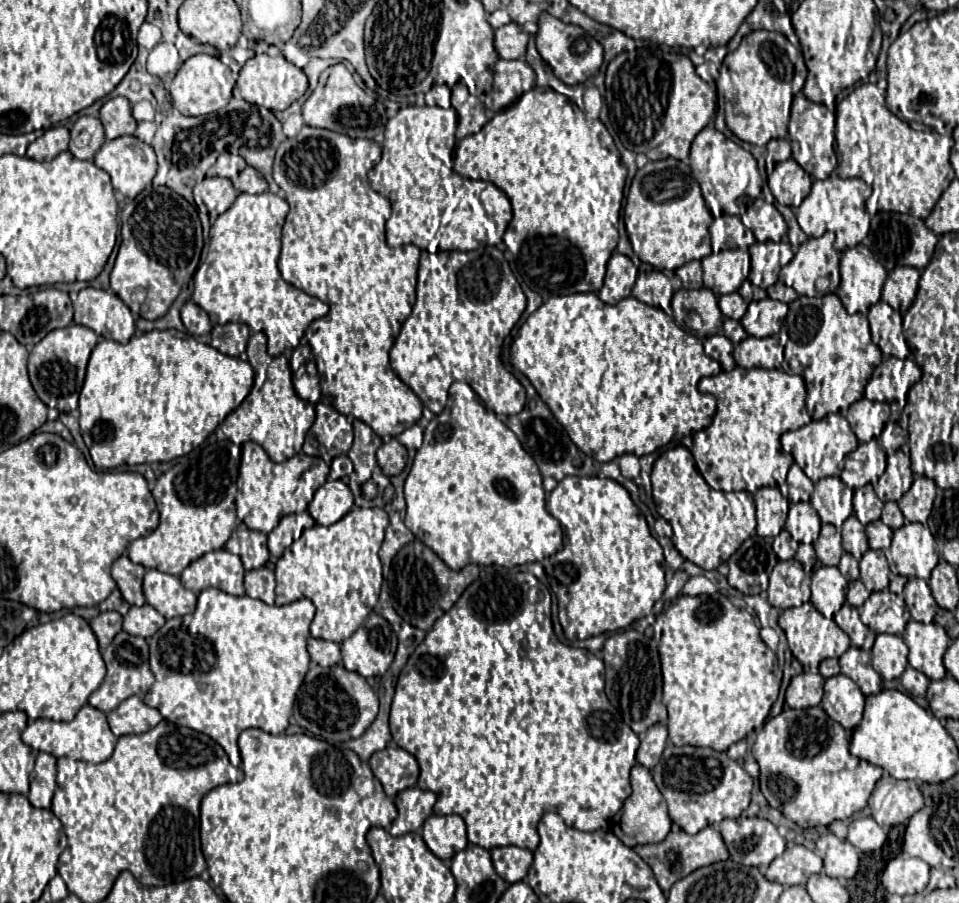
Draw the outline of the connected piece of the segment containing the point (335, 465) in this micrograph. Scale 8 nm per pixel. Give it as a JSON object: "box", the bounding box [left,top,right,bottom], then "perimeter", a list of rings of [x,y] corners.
{"box":[329,455,353,480],"perimeter":[[[340,455],[333,459],[330,465],[329,477],[338,480],[353,472],[353,464],[347,455]]]}

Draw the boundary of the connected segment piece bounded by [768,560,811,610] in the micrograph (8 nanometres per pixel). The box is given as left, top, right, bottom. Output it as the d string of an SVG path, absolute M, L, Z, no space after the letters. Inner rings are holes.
M778 562L770 574L770 586L768 586L768 602L778 608L778 610L786 610L792 606L800 606L810 601L811 597L811 577L807 579L799 587L786 584L786 570L790 566L788 562Z

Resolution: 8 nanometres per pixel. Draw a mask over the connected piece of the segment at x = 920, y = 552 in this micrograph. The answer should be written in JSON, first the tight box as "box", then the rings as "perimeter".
{"box":[890,522,938,580],"perimeter":[[[908,522],[902,528],[894,530],[890,552],[898,574],[908,578],[914,576],[928,580],[932,568],[938,564],[934,535],[927,525],[918,522]]]}

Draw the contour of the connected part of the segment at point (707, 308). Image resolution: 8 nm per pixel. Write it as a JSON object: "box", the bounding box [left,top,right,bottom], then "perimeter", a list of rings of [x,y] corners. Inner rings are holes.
{"box":[672,288,724,338],"perimeter":[[[680,288],[672,296],[672,308],[674,308],[674,320],[678,326],[684,324],[684,318],[688,312],[698,312],[704,320],[704,328],[698,334],[704,338],[720,334],[720,326],[722,326],[724,318],[722,318],[718,300],[712,294],[712,290],[708,290],[708,288],[700,288],[700,290]]]}

